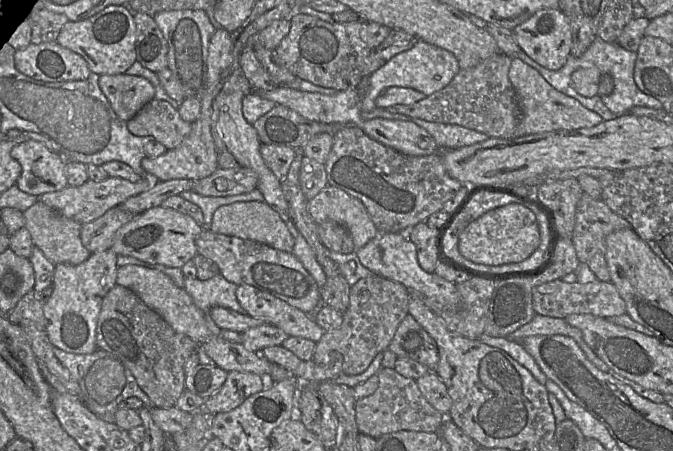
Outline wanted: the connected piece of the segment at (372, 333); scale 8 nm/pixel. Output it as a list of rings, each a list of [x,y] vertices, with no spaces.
[[[371,273],[350,287],[349,305],[343,313],[341,326],[333,331],[325,331],[316,342],[312,360],[320,365],[331,362],[331,353],[338,352],[343,357],[342,373],[357,375],[364,372],[374,357],[383,353],[395,334],[400,322],[408,314],[410,291],[399,282]]]

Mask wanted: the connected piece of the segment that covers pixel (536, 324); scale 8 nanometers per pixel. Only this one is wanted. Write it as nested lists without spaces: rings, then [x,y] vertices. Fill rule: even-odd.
[[[536,314],[527,324],[510,334],[507,338],[515,342],[521,341],[530,336],[540,335],[564,335],[575,340],[587,359],[600,371],[612,375],[612,370],[603,362],[585,343],[581,331],[569,325],[563,318],[554,318]]]

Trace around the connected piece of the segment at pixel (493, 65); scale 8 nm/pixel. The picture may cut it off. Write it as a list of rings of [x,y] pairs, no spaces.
[[[497,53],[477,65],[460,69],[443,89],[409,105],[393,105],[385,110],[428,122],[456,124],[495,138],[517,138],[514,131],[521,120],[515,90],[509,80],[511,57]]]

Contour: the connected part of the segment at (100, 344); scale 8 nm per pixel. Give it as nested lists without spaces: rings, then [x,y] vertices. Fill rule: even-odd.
[[[116,284],[105,295],[98,317],[97,347],[119,359],[132,373],[154,407],[174,407],[186,390],[184,365],[200,347],[190,337],[175,331],[132,290]]]

